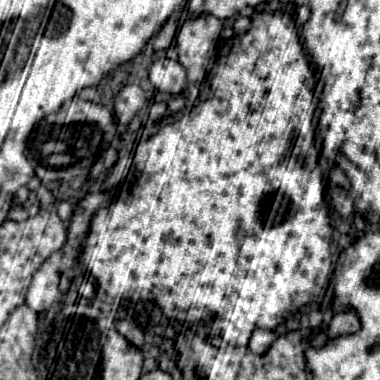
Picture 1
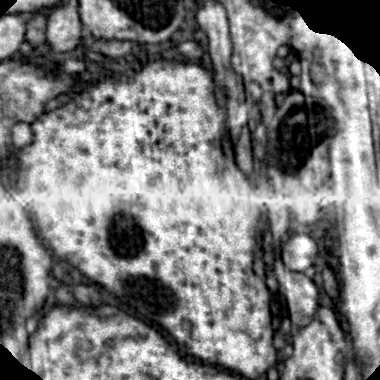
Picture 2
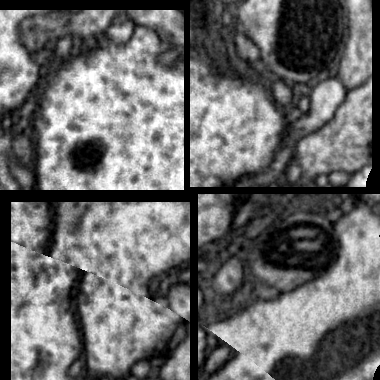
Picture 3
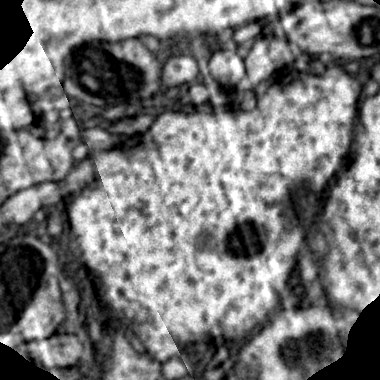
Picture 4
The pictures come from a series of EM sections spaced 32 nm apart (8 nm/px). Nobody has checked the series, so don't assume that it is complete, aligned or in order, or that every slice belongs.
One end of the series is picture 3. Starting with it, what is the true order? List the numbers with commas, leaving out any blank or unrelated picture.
3, 1, 4, 2

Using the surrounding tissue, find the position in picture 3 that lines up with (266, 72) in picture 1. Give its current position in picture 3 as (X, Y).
(123, 317)

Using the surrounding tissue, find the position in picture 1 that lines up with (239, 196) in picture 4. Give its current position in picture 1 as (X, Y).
(246, 176)

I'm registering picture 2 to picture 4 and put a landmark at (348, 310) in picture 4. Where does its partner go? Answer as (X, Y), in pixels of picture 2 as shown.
(36, 323)

